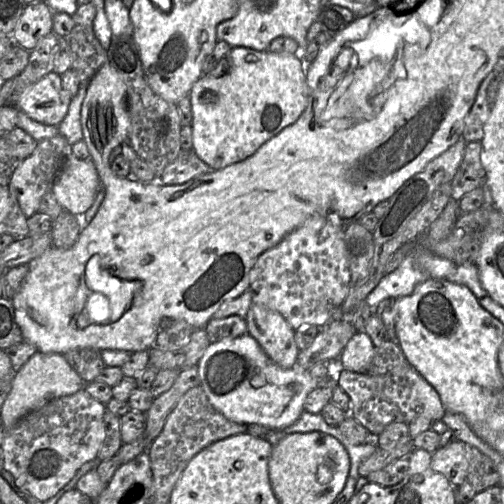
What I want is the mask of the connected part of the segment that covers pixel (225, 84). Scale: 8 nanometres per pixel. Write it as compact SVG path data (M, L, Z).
M233 47L226 59L229 63L228 71L220 77L211 75L202 75L192 86L189 97L192 106L192 141L193 151L205 162L212 170L221 170L232 164L241 162L252 156L264 143L277 135L282 129L293 124L300 117L308 103L308 88L306 84L305 63L300 58L291 53L273 53L268 49L266 51L258 51L251 48Z

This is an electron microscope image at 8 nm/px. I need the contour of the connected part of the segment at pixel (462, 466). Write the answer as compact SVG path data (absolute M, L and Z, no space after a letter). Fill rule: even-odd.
M458 439L445 447L439 447L432 453L431 468L443 474L453 487L460 486L467 480L469 448Z

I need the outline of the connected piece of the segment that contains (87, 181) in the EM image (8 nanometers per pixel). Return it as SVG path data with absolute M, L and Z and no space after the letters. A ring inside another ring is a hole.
M69 154L50 192L63 211L82 216L92 206L100 189L100 178L92 160L79 160Z

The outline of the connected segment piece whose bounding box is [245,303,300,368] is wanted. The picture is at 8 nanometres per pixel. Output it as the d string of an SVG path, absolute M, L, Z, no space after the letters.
M252 303L246 315L247 334L252 336L266 355L282 368L291 368L297 361L300 350L295 342L295 329L278 312Z

